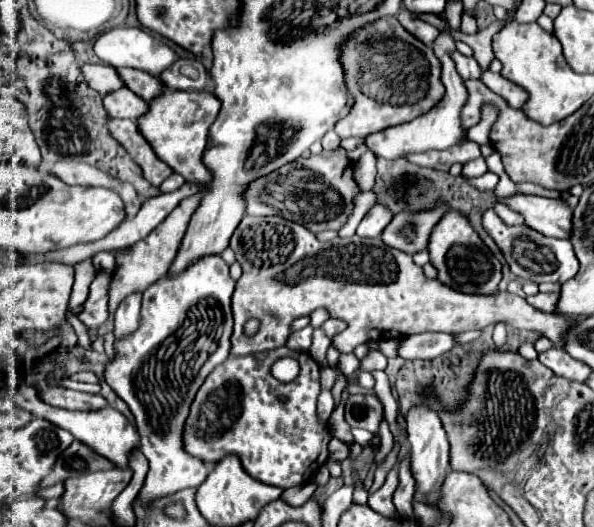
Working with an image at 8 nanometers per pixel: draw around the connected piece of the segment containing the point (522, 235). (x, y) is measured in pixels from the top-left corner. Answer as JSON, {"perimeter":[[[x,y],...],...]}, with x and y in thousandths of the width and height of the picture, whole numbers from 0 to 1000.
{"perimeter":[[[822,397],[811,416],[815,431],[822,435],[825,450],[838,461],[838,469],[848,480],[848,491],[859,503],[859,514],[875,526],[899,537],[919,537],[919,533],[956,533],[973,518],[973,491],[966,484],[963,461],[956,454],[929,454],[906,446],[906,438],[892,438],[886,427],[872,431],[852,431],[845,416],[832,404],[832,397]]]}

